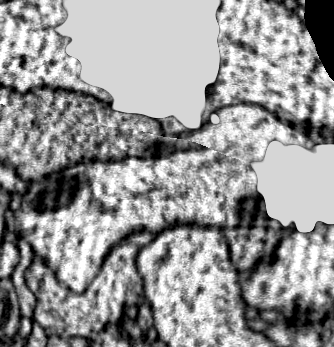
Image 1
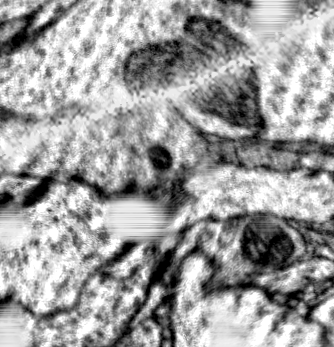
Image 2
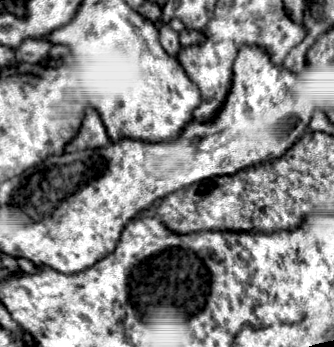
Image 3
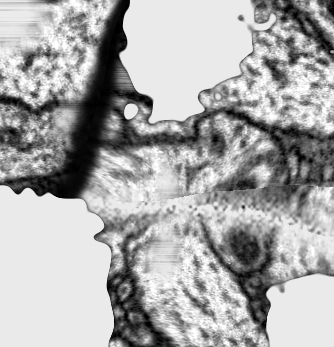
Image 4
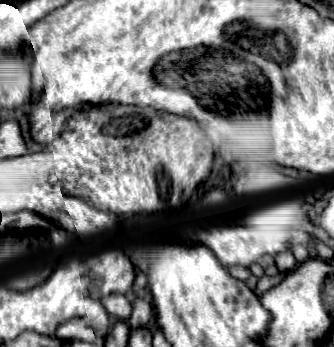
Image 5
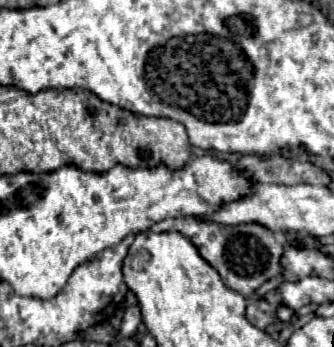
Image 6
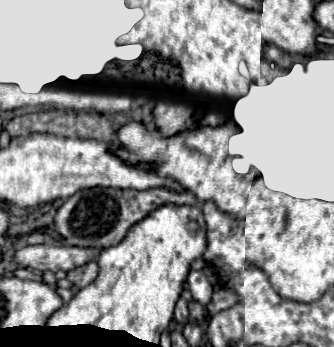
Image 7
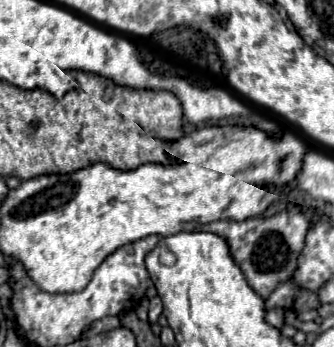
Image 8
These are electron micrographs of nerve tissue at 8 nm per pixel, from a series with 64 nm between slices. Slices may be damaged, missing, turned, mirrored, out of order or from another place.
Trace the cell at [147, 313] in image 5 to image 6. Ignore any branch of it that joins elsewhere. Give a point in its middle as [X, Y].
[149, 346]

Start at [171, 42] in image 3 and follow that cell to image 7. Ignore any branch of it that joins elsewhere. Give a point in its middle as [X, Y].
[201, 291]

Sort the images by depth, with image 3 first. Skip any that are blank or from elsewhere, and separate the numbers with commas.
3, 1, 4, 8, 6, 7, 2, 5

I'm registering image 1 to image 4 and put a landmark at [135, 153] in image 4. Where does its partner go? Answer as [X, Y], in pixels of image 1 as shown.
[211, 157]

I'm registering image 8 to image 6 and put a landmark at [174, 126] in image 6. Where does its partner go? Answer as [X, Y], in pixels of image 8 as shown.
[167, 100]

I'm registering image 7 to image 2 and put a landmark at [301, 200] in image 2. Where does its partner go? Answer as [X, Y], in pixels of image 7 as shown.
[47, 173]

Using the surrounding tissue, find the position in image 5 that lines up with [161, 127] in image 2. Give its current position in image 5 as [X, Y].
[166, 135]

